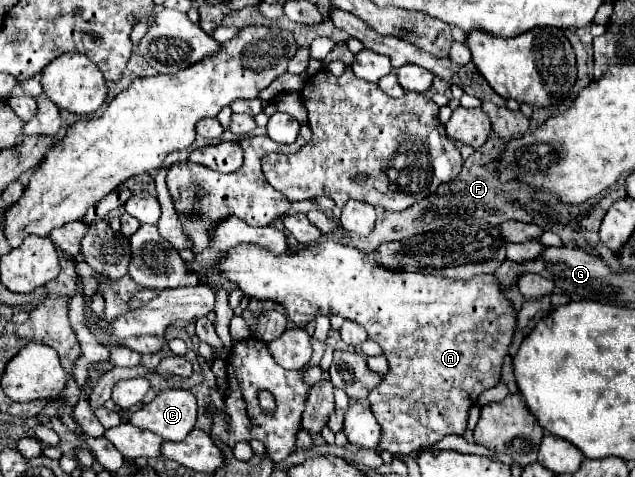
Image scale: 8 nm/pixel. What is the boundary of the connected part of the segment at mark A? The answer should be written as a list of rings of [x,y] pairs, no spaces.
[[[334,241],[314,243],[314,245],[308,245],[308,247],[302,247],[302,249],[294,251],[294,253],[284,253],[284,255],[276,255],[276,253],[272,253],[272,251],[268,251],[268,249],[260,247],[260,245],[236,245],[234,249],[230,249],[226,253],[220,253],[220,259],[212,267],[214,267],[218,277],[230,281],[236,289],[240,289],[244,293],[244,297],[258,299],[258,301],[280,303],[286,309],[288,319],[292,319],[296,323],[296,327],[304,327],[318,313],[324,313],[324,315],[340,313],[342,317],[360,323],[368,331],[368,337],[372,337],[382,347],[382,353],[388,359],[388,373],[386,373],[384,381],[376,389],[372,389],[372,393],[368,395],[370,409],[372,409],[374,417],[378,419],[378,423],[382,427],[382,441],[380,441],[376,451],[388,451],[392,455],[412,455],[420,447],[434,445],[440,439],[444,439],[446,435],[464,435],[466,421],[468,421],[468,409],[476,403],[476,399],[478,399],[478,395],[482,391],[486,391],[486,389],[500,383],[502,361],[504,361],[504,357],[508,353],[508,345],[510,345],[510,341],[514,337],[514,331],[516,331],[516,311],[512,309],[510,301],[504,297],[504,291],[496,285],[496,277],[480,275],[480,277],[474,277],[470,281],[448,281],[444,277],[422,275],[422,273],[392,273],[392,271],[386,271],[384,267],[380,267],[376,263],[368,263],[366,255],[360,253],[358,249],[354,249],[350,245],[340,245],[340,243],[334,243]]]

